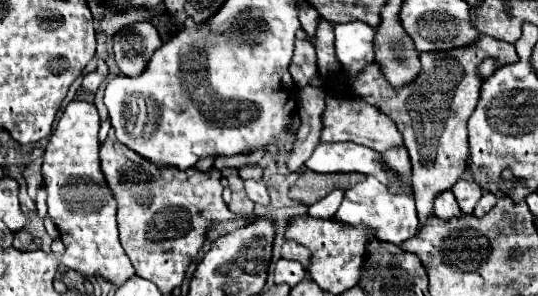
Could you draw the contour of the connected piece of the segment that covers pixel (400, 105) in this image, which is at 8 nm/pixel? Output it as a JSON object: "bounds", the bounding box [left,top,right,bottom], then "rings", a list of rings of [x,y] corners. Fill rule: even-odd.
{"bounds":[351,35,519,229],"rings":[[[489,35],[471,45],[471,49],[453,49],[451,53],[421,53],[421,73],[419,77],[395,91],[383,79],[379,67],[371,63],[353,83],[351,95],[375,105],[385,113],[399,129],[403,143],[411,155],[413,163],[413,191],[417,203],[419,229],[433,217],[433,201],[441,191],[451,189],[463,175],[469,163],[469,143],[467,143],[467,119],[475,111],[479,101],[479,91],[483,81],[475,77],[475,69],[485,57],[495,57],[501,65],[519,61],[515,45],[499,41]]]}

